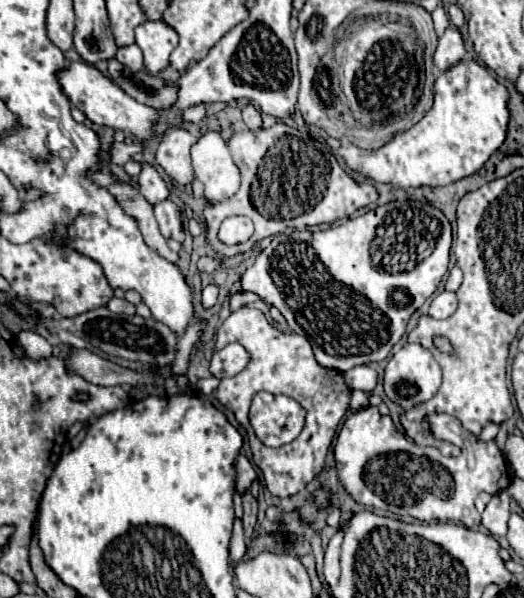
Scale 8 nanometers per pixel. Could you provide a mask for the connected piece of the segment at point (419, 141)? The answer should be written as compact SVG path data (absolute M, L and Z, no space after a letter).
M460 61L456 67L444 71L438 75L434 85L434 105L432 109L420 119L412 129L398 133L392 141L382 145L374 151L364 151L352 143L346 143L338 149L338 155L344 159L344 163L374 183L390 183L398 185L402 189L408 187L438 187L438 185L450 185L458 179L464 179L472 173L476 173L488 157L504 143L506 129L508 129L508 91L504 85L500 85L486 67L478 65L476 61Z

